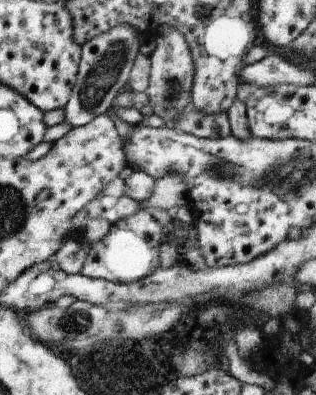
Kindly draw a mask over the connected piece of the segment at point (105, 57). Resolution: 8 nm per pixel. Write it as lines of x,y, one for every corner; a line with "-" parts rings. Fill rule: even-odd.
128,24
113,26
80,47
76,80
64,109
64,121
71,128
85,125
111,107
112,99
126,87
126,80
138,54
137,32

